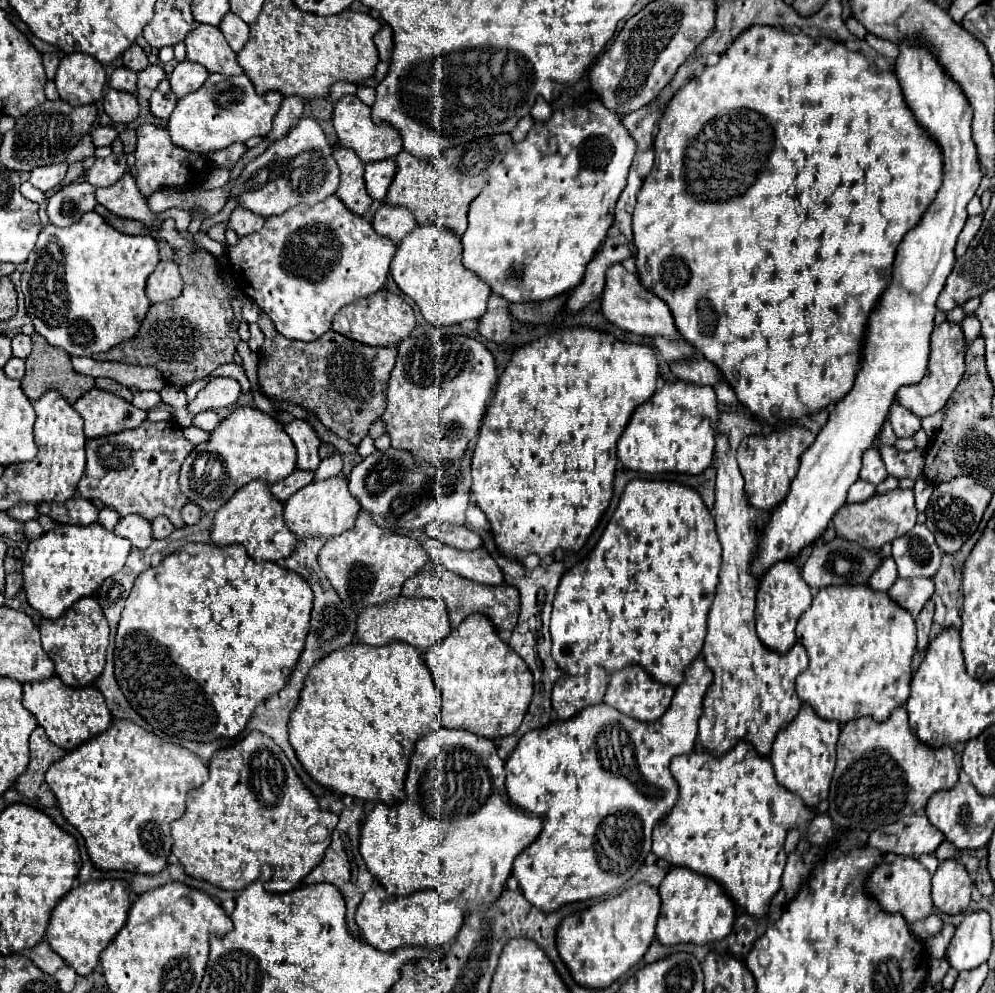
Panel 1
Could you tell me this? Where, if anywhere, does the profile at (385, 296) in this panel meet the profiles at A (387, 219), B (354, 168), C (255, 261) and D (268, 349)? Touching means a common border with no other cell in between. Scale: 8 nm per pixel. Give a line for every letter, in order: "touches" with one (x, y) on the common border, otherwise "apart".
A: apart
B: apart
C: touches (353, 301)
D: touches (360, 342)

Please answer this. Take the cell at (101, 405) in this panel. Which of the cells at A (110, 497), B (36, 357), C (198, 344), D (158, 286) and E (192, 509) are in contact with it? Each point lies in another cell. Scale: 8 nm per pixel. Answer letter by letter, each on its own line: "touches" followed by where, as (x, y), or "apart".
A: touches (117, 431)
B: touches (83, 395)
C: apart
D: apart
E: apart

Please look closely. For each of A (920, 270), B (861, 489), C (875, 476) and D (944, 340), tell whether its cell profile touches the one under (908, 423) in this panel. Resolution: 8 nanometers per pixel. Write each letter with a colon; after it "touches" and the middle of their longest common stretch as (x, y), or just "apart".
A: touches (888, 410)
B: apart
C: apart
D: touches (908, 409)

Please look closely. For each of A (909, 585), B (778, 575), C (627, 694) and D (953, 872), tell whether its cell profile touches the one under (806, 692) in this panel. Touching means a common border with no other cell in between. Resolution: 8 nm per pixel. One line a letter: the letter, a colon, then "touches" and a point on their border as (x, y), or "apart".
A: touches (899, 605)
B: touches (802, 614)
C: apart
D: apart

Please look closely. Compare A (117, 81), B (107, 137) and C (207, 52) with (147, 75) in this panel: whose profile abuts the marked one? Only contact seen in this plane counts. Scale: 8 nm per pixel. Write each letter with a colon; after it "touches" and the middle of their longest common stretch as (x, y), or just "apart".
A: touches (136, 84)
B: apart
C: apart

